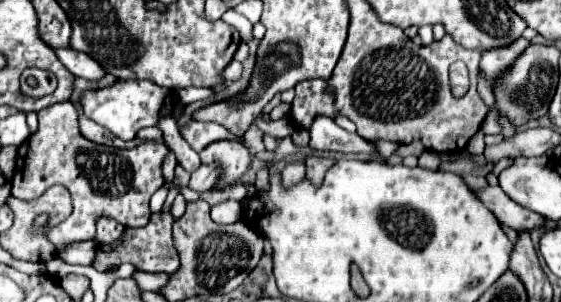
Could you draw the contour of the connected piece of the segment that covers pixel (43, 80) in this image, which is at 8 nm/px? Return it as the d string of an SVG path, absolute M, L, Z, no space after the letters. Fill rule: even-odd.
M26 68L20 76L20 90L22 94L28 94L32 98L42 98L42 96L48 96L56 90L56 76L52 72L46 72L42 68ZM26 76L38 76L38 86L36 88L30 88L26 84Z

